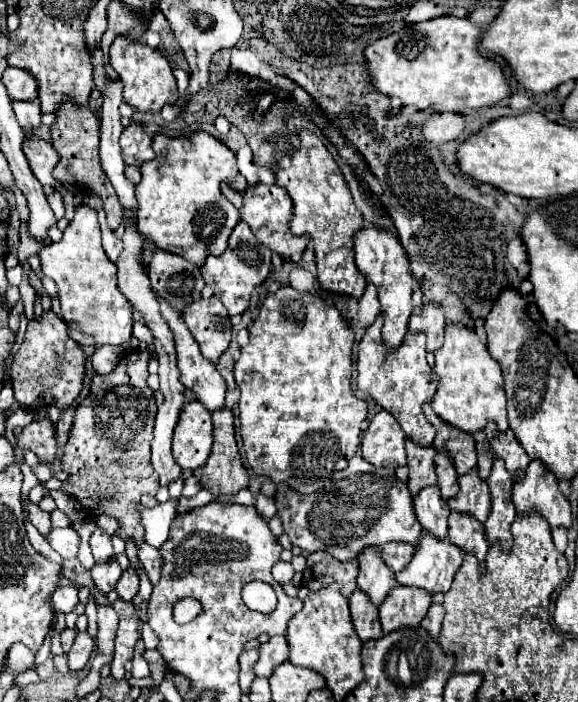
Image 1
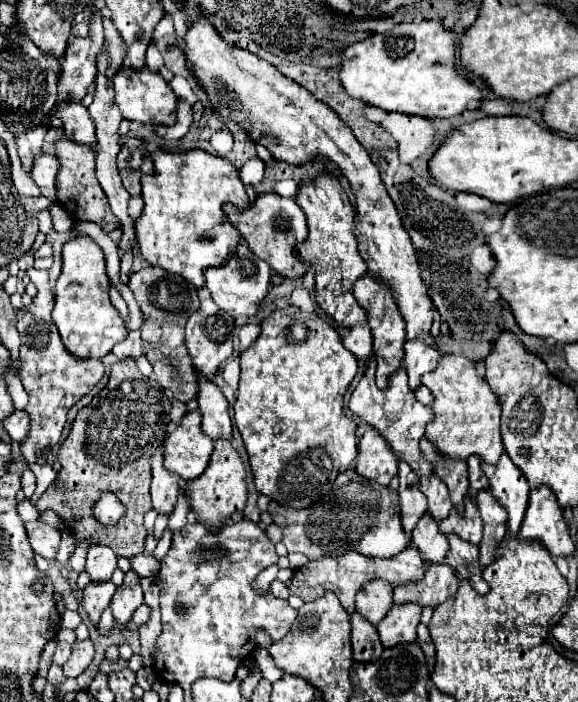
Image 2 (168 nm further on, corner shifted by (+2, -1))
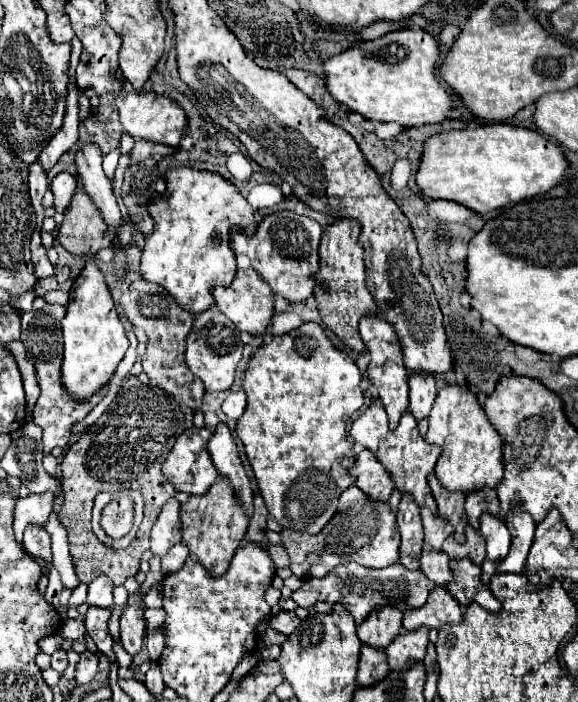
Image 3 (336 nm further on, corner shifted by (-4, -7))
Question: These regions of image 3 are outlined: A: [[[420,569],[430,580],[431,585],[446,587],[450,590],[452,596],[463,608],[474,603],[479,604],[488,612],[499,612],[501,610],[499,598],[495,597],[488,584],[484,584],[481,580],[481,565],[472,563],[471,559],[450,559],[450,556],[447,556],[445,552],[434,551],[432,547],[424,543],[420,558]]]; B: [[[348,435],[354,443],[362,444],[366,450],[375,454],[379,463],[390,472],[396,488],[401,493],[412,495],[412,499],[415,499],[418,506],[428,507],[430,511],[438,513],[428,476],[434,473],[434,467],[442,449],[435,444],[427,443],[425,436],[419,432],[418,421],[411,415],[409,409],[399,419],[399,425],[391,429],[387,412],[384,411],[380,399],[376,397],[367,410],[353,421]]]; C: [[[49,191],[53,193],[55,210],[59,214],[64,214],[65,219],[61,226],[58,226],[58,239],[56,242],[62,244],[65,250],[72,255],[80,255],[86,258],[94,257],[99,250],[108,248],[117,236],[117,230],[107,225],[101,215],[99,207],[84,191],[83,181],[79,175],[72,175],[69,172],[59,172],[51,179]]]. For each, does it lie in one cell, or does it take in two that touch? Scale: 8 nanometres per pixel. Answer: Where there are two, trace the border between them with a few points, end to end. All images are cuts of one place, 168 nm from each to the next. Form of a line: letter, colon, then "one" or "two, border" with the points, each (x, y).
A: two, border (450, 559), (448, 561), (448, 568), (451, 577), (446, 587)
B: one
C: two, border (76, 175), (76, 186), (64, 213)

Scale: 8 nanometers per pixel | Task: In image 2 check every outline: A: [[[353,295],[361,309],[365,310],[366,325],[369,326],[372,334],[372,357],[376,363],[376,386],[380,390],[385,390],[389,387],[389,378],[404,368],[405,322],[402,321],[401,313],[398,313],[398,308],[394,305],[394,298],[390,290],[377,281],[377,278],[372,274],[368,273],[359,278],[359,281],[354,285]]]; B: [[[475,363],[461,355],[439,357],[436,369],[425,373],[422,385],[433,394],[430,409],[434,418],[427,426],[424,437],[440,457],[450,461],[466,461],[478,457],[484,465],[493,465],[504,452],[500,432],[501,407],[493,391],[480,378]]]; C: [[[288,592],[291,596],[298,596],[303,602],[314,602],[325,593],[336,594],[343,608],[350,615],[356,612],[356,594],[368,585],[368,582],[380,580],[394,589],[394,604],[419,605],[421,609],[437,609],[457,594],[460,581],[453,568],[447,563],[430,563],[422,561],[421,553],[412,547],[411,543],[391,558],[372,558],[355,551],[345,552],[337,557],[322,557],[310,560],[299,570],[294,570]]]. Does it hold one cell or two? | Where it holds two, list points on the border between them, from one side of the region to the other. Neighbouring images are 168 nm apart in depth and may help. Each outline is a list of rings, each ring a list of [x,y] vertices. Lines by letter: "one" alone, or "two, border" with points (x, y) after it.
A: one
B: one
C: two, border (424, 562), (423, 576), (419, 581), (414, 584), (401, 584), (395, 589)

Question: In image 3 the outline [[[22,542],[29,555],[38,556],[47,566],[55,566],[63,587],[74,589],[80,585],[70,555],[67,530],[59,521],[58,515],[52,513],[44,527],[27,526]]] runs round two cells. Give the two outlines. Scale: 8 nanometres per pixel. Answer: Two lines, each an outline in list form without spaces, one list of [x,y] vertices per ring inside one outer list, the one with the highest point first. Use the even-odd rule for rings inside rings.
[[[52,513],[44,524],[52,538],[52,565],[60,574],[62,586],[69,589],[80,585],[75,573],[73,559],[70,555],[67,530],[59,521],[58,515]]]
[[[27,526],[22,542],[29,555],[38,556],[47,566],[52,564],[52,538],[45,527]]]

